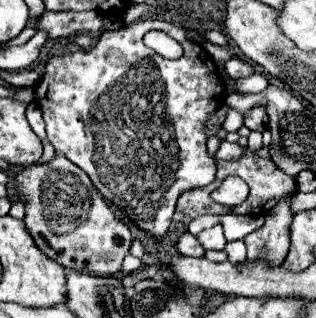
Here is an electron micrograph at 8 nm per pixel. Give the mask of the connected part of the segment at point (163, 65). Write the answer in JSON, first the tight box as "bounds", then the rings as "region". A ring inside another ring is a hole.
{"bounds":[35,19,225,241],"region":[[[145,19],[145,21],[137,21],[129,27],[121,27],[117,31],[105,31],[89,51],[77,51],[77,53],[67,53],[63,57],[51,57],[49,63],[45,65],[43,79],[39,81],[39,85],[35,85],[35,99],[37,99],[39,109],[43,111],[43,119],[45,119],[45,127],[47,127],[47,139],[55,147],[55,151],[65,155],[77,167],[81,167],[89,175],[91,183],[99,189],[99,193],[105,199],[109,199],[113,205],[123,209],[125,215],[129,217],[129,221],[135,227],[139,227],[141,231],[145,231],[155,241],[165,239],[179,195],[185,193],[185,191],[191,191],[191,189],[201,189],[201,187],[215,181],[215,159],[209,157],[209,153],[207,153],[205,121],[207,121],[209,113],[213,113],[215,109],[219,109],[225,103],[225,83],[221,81],[221,77],[217,73],[217,67],[215,67],[215,61],[209,57],[209,53],[199,43],[189,41],[185,31],[179,25],[173,25],[173,23],[167,23],[167,21],[161,21],[161,19]],[[147,31],[167,33],[169,37],[173,37],[183,47],[183,55],[179,59],[163,59],[161,55],[157,55],[153,49],[149,49],[143,43],[143,35]]]}

